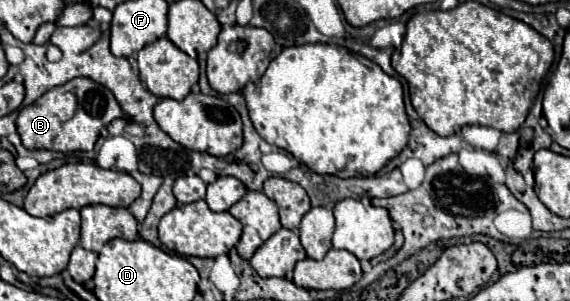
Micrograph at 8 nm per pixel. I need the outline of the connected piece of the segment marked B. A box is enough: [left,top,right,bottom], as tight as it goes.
[16,78,124,152]

